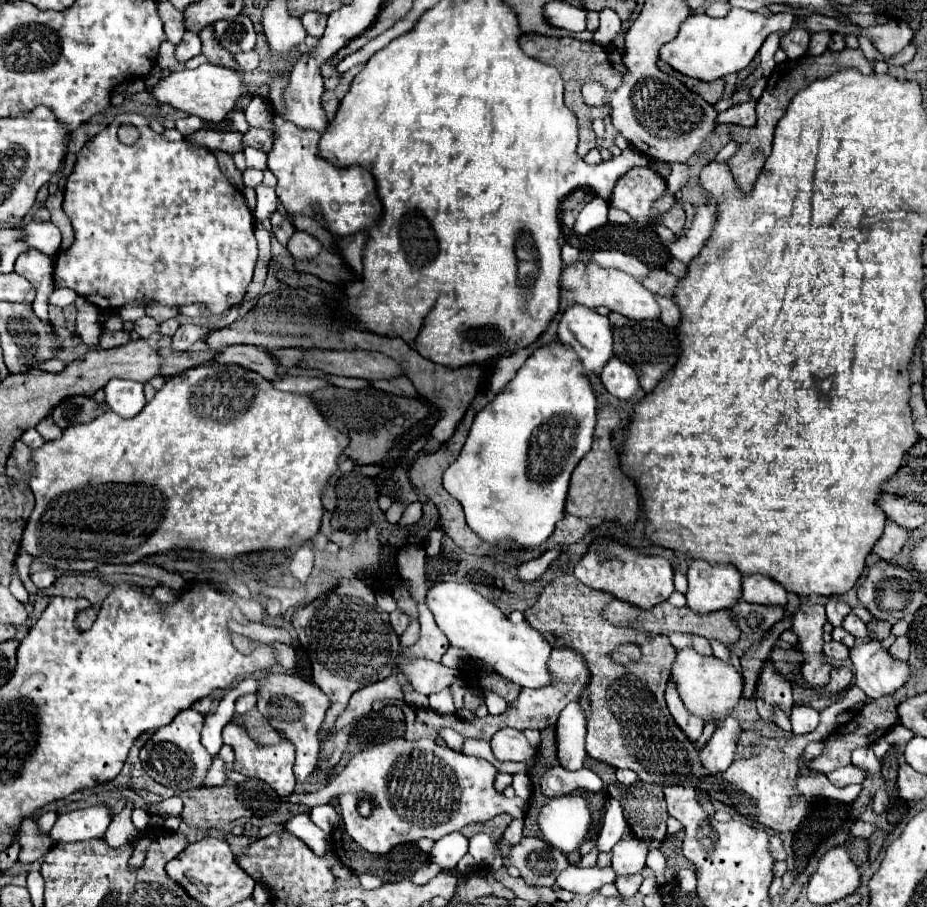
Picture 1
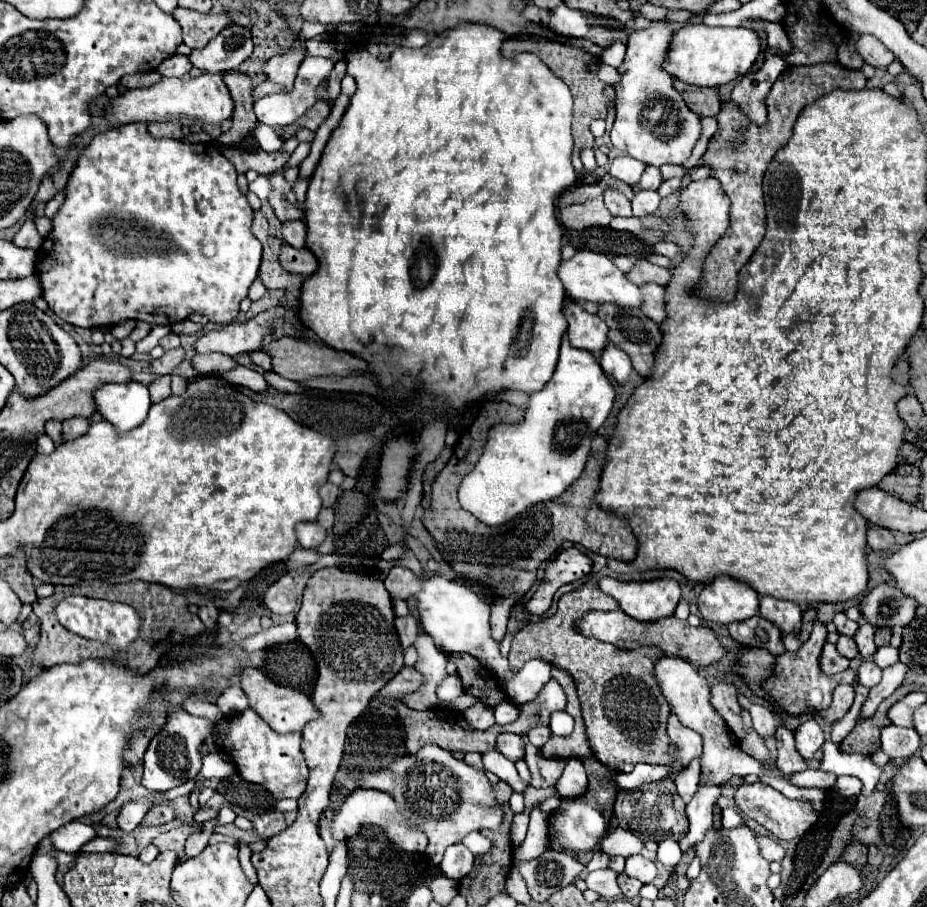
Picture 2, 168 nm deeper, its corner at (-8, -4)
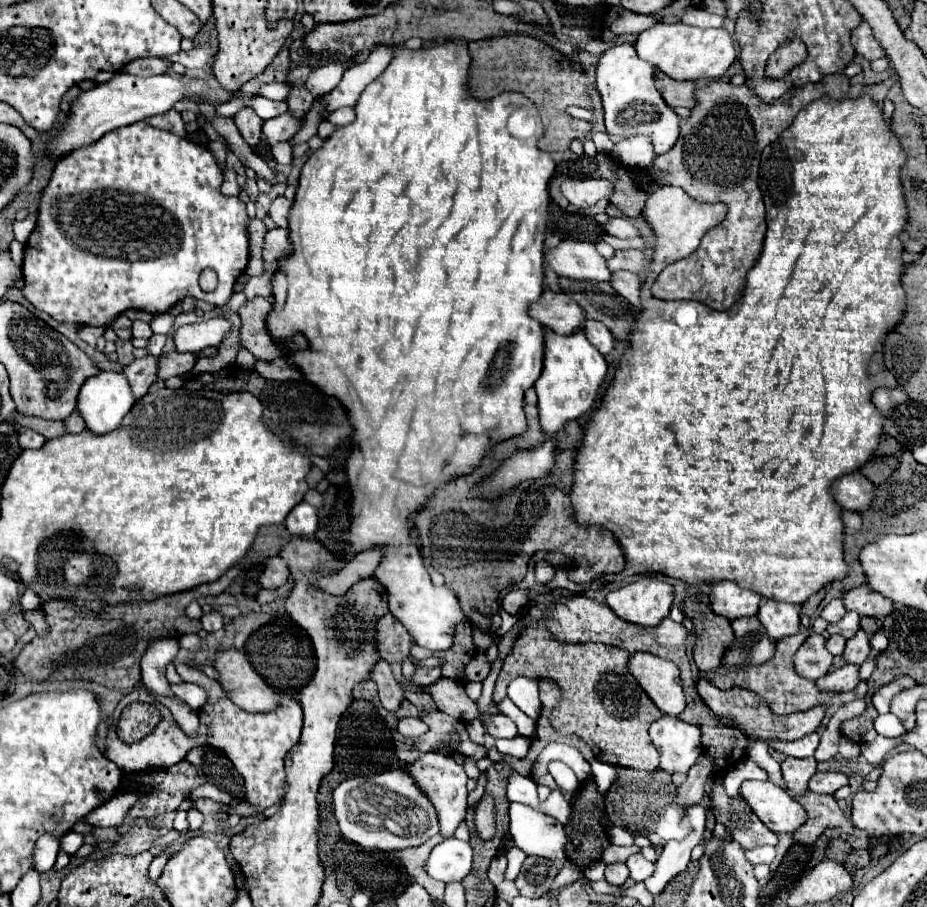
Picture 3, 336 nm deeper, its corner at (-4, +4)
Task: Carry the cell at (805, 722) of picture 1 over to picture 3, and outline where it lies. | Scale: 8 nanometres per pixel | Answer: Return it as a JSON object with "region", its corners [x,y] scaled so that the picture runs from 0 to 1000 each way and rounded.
{"region":[[[873,808],[864,815],[858,815],[858,817],[851,817],[851,819],[834,819],[832,817],[832,824],[849,835],[860,835],[860,837],[868,837],[868,835],[875,835],[879,830],[883,821],[883,808]]]}

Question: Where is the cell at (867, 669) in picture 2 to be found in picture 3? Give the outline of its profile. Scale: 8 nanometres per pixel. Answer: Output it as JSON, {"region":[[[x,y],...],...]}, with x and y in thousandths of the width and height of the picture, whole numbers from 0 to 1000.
{"region":[[[909,733],[907,738],[901,738],[879,751],[881,760],[888,764],[912,764],[922,760],[924,753],[927,753],[927,733]]]}

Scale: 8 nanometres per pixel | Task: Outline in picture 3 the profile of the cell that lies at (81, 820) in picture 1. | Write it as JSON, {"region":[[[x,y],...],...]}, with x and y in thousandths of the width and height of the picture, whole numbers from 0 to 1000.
{"region":[[[46,921],[38,934],[38,960],[53,960],[59,954],[64,940],[64,923]]]}

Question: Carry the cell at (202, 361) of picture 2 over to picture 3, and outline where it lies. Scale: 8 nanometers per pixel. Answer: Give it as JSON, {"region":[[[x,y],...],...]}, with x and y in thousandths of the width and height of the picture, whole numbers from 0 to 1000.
{"region":[[[176,389],[169,396],[169,416],[172,418],[182,418],[187,413],[197,413],[208,407],[213,394],[208,389]]]}

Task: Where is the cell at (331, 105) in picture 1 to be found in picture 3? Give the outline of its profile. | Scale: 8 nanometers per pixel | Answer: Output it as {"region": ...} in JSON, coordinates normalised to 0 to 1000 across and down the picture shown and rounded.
{"region":[[[305,125],[303,129],[288,131],[284,136],[284,151],[290,160],[297,160],[301,155],[312,155],[320,147],[320,131],[314,125]]]}

